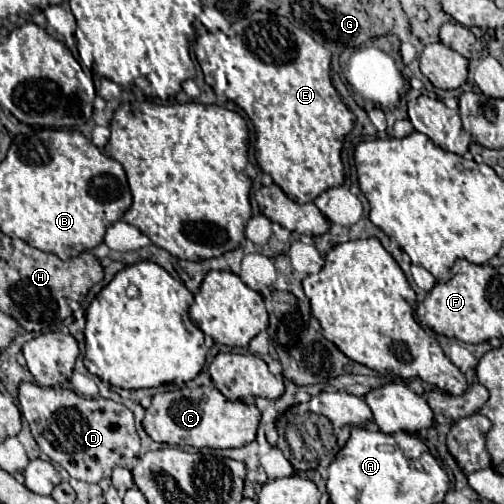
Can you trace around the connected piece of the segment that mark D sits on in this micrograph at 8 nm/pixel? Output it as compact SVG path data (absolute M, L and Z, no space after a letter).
M30 382L18 386L20 412L28 420L40 450L60 464L72 478L98 482L110 476L114 466L126 466L140 450L132 412L108 398L84 398L61 387L42 387Z

